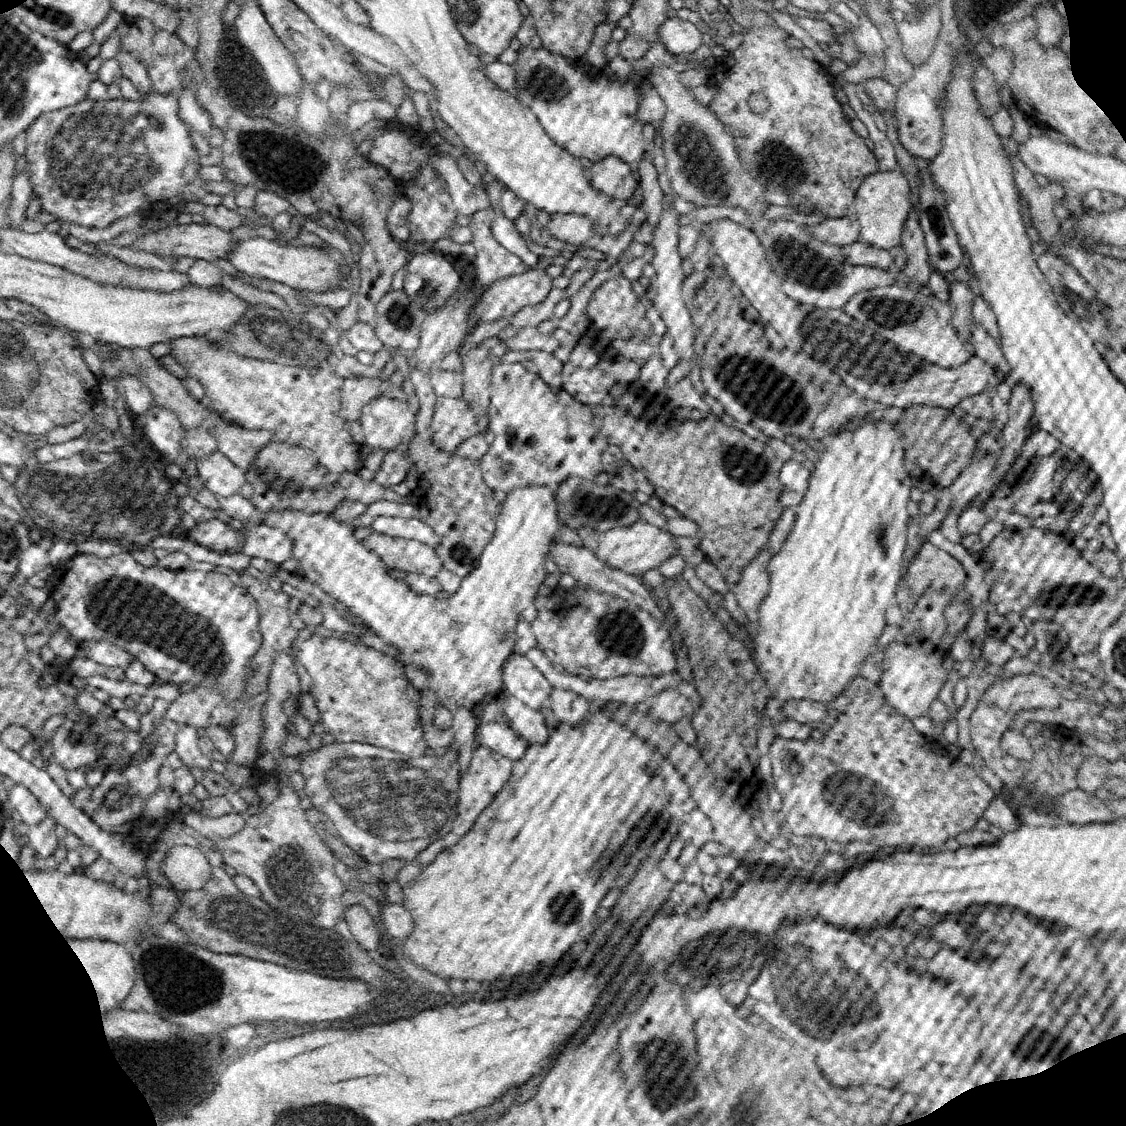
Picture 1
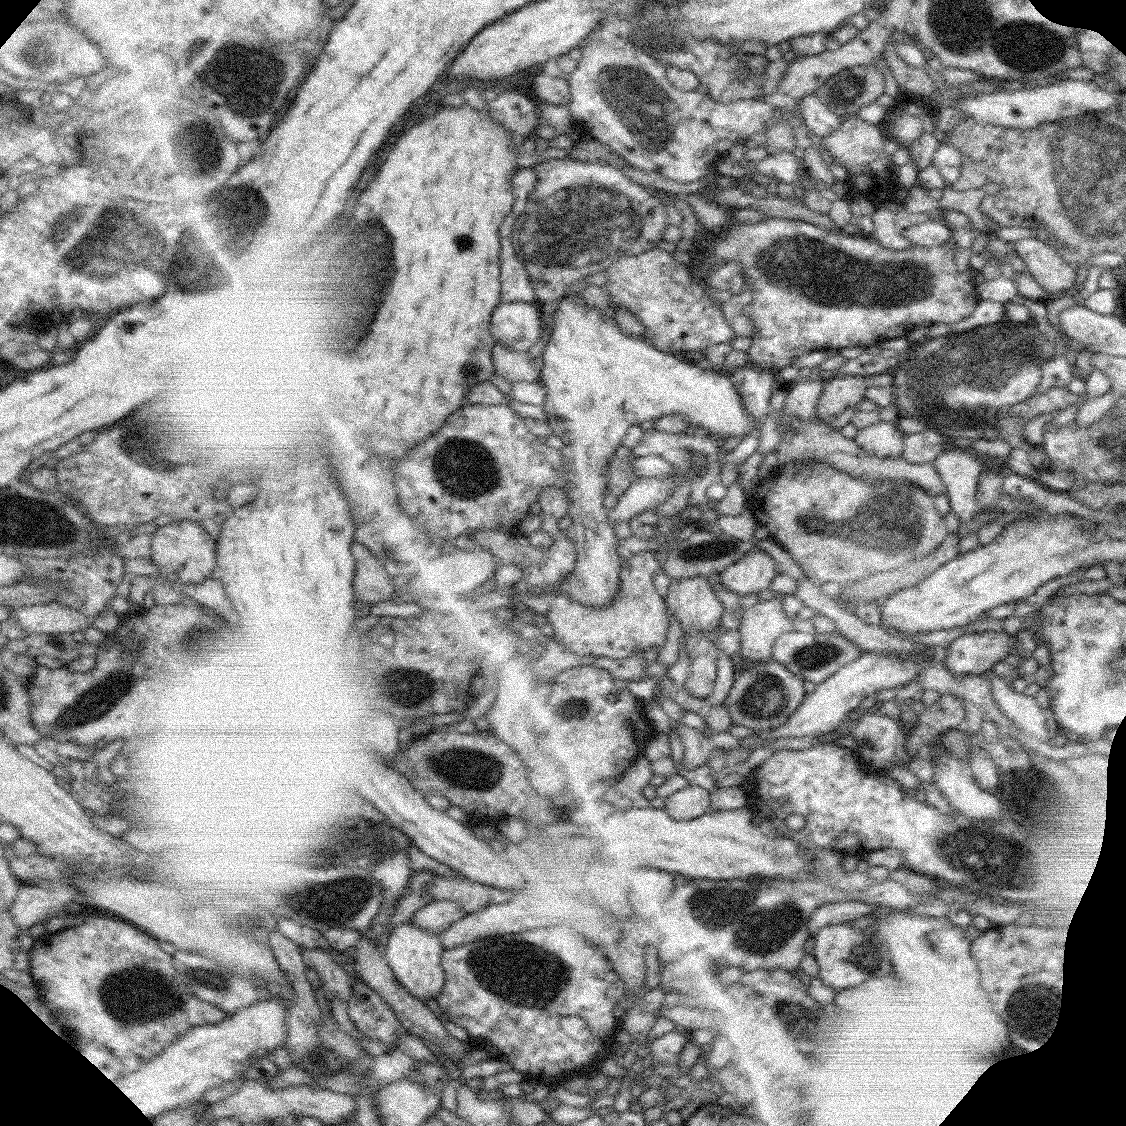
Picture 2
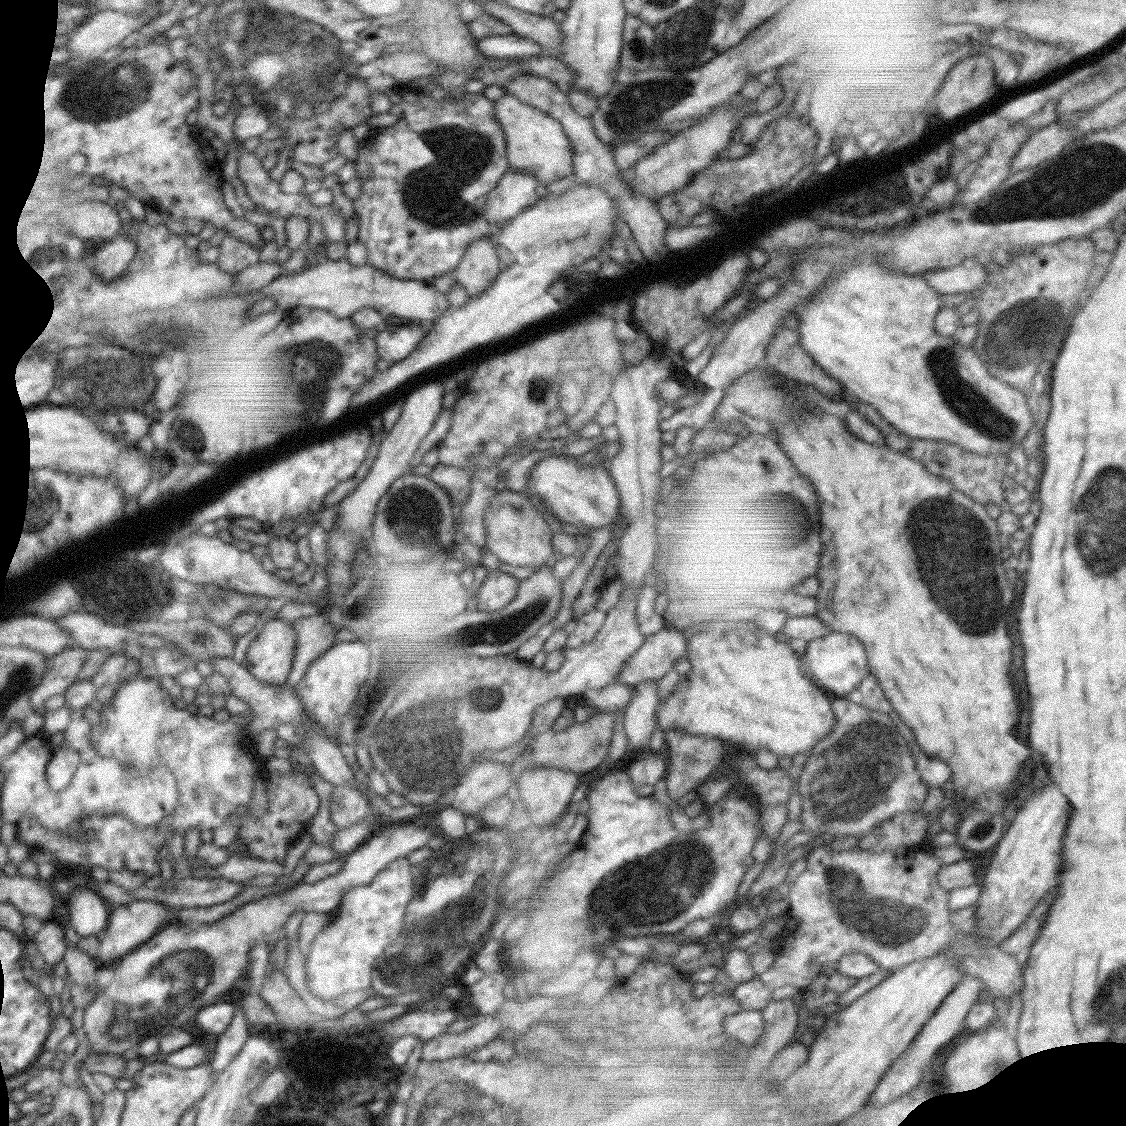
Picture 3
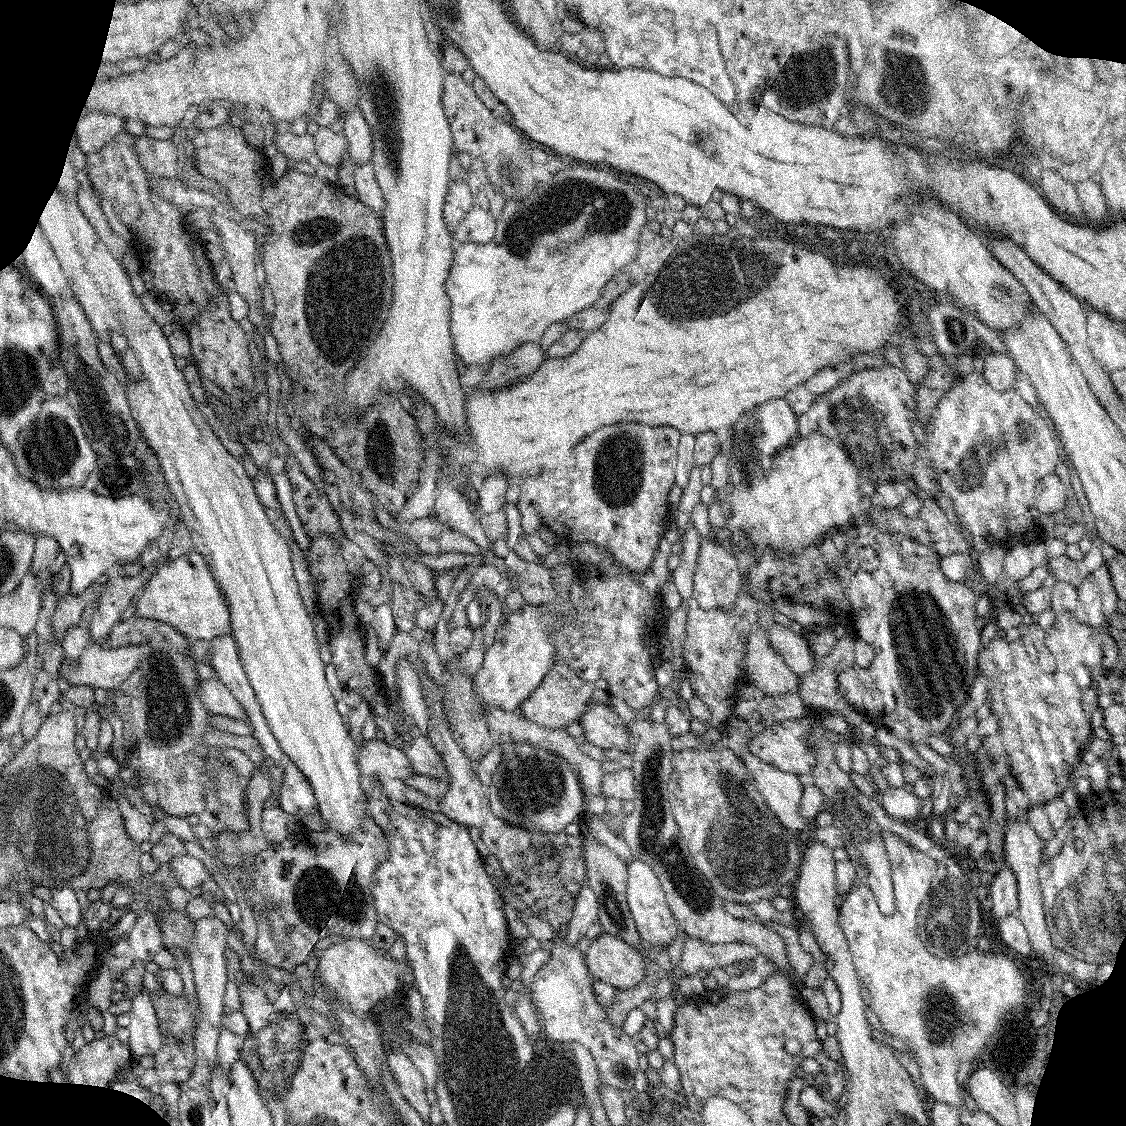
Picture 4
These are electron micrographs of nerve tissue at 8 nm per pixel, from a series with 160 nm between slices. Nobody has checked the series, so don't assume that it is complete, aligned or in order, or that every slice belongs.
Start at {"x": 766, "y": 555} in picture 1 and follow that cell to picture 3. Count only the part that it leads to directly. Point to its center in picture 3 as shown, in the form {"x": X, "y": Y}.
{"x": 786, "y": 356}

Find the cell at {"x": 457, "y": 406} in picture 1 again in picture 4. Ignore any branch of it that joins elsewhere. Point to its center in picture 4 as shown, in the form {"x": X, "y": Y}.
{"x": 560, "y": 701}

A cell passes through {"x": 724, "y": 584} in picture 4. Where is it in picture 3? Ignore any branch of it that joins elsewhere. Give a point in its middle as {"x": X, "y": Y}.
{"x": 659, "y": 655}

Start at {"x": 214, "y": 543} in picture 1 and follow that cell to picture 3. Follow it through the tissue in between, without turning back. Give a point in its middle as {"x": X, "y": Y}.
{"x": 546, "y": 794}

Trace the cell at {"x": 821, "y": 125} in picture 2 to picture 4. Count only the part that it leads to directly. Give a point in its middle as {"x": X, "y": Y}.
{"x": 1097, "y": 601}

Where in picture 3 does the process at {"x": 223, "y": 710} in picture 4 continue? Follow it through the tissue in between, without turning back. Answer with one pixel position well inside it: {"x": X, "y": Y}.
{"x": 481, "y": 266}

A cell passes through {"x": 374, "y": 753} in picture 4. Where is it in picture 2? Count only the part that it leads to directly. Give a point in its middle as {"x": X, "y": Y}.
{"x": 821, "y": 711}

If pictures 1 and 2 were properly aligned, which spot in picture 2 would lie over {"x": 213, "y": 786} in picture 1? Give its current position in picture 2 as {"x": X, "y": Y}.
{"x": 757, "y": 157}

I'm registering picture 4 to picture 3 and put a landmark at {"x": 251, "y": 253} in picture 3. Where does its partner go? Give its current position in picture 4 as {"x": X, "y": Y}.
{"x": 180, "y": 919}

